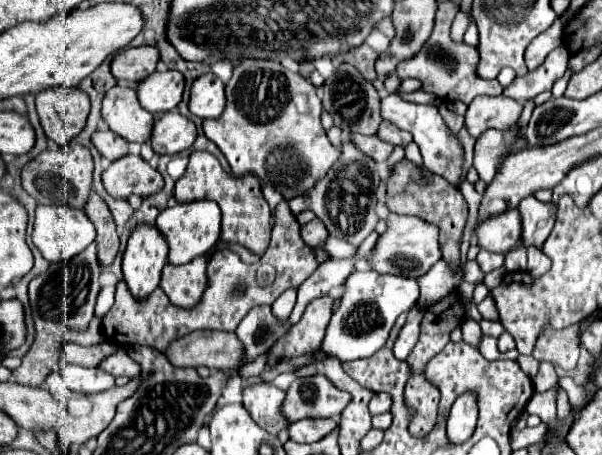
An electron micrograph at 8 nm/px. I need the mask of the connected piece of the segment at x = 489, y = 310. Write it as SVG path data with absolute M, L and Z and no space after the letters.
M487 295L479 305L479 313L483 315L483 319L489 319L489 321L499 321L499 313L497 313L497 309L495 309L495 303L493 303L493 299Z

